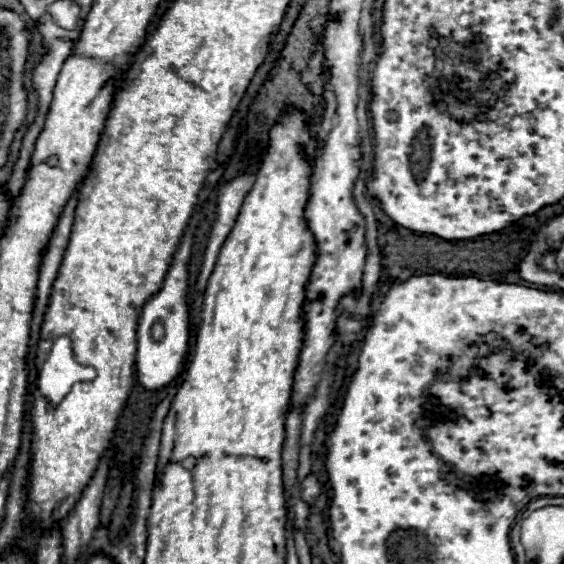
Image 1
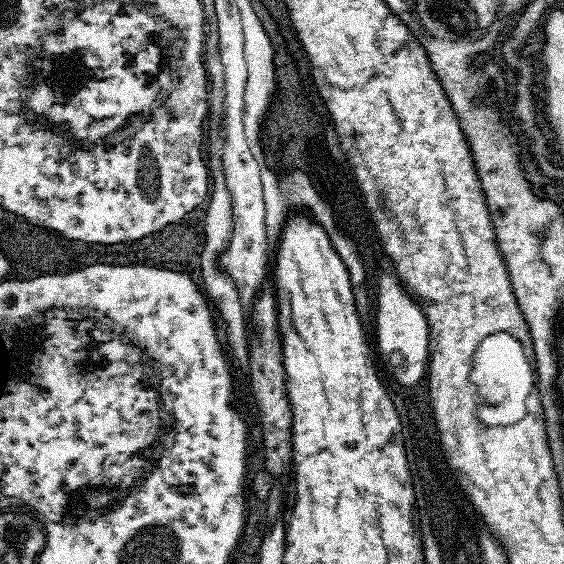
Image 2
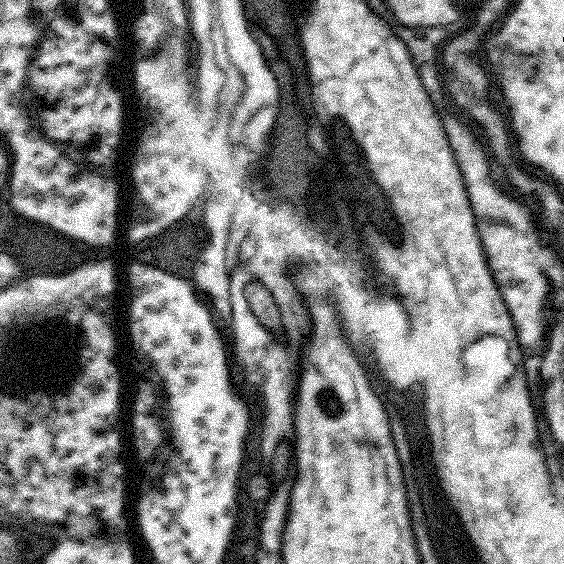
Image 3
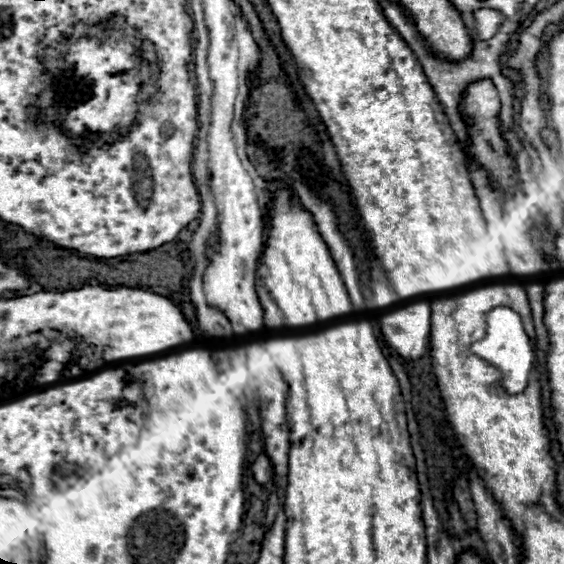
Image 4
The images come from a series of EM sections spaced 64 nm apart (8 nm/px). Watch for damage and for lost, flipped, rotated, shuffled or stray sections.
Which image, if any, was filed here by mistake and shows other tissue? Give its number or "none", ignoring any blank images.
none

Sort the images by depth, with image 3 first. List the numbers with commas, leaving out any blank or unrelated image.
3, 2, 4, 1

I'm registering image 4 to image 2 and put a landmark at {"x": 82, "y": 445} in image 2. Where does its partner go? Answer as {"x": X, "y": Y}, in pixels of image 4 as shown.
{"x": 73, "y": 432}

